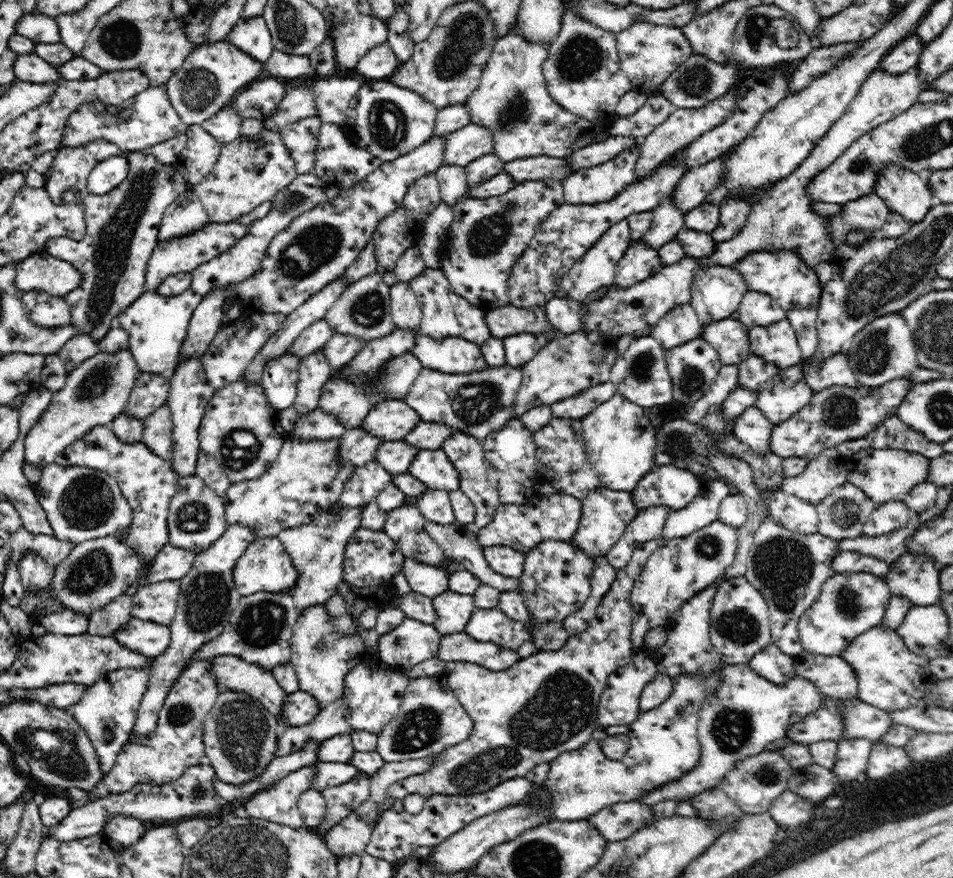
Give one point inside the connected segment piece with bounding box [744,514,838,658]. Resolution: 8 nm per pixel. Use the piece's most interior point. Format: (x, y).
(789, 570)

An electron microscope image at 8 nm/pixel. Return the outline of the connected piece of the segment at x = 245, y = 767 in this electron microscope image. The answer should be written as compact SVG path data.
M224 690L203 723L205 761L212 765L218 779L228 784L242 784L264 772L274 759L276 736L282 732L285 728L279 726L277 717L260 701L248 694Z

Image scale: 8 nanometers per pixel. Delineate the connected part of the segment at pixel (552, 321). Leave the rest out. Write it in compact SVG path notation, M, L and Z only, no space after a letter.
M554 297L548 300L544 305L544 317L546 323L550 325L550 330L534 334L536 341L540 344L546 344L548 340L554 338L553 334L562 335L572 334L580 331L580 318L584 314L584 305L572 299Z

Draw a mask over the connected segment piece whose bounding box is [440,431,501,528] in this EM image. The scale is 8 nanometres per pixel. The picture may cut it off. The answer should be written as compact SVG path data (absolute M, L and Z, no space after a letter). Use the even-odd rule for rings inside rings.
M458 431L450 432L450 436L446 436L442 440L440 449L444 451L444 455L448 457L448 461L454 465L454 469L458 471L458 488L464 495L468 496L472 505L476 509L474 516L474 526L484 528L488 522L492 520L492 516L501 504L498 491L488 482L487 466L484 462L484 449L482 441L468 436Z

